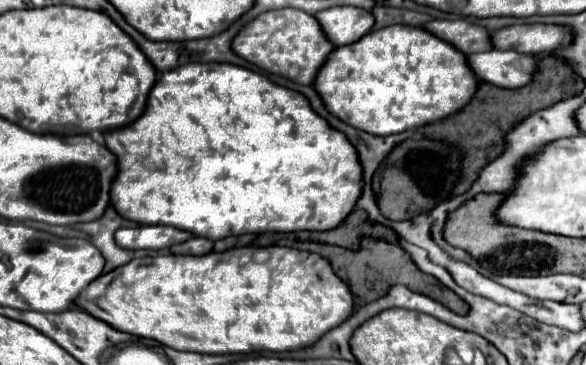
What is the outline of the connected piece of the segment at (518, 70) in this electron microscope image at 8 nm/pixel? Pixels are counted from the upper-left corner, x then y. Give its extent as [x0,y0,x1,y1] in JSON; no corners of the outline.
[467,49,535,89]

